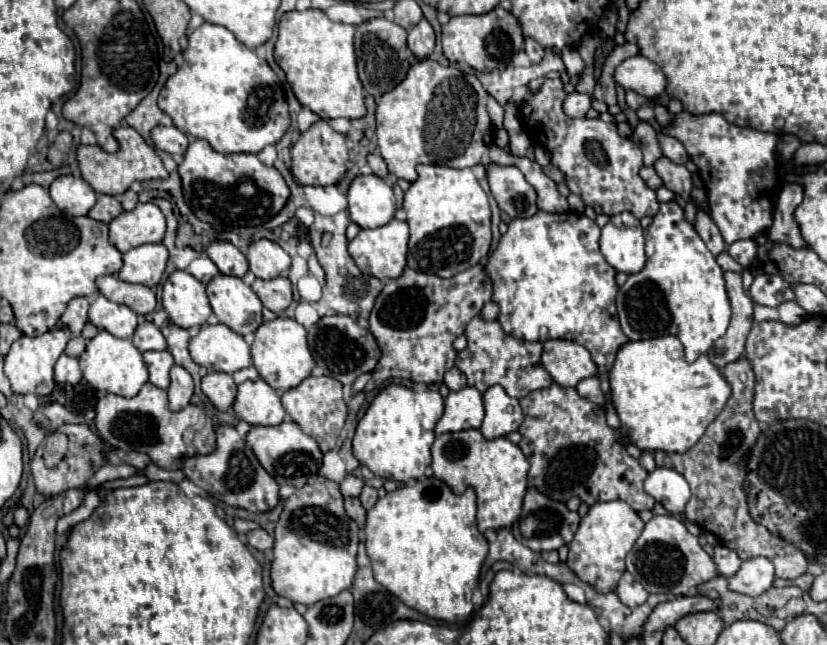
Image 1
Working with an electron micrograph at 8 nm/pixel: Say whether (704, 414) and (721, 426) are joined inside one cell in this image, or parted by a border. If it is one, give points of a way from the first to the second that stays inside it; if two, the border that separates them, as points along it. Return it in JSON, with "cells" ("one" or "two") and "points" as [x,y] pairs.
{"cells":"two","points":[[687,451],[695,446],[705,433],[707,426],[717,418],[721,410],[724,410],[725,404],[731,395],[731,387],[728,383]]}

